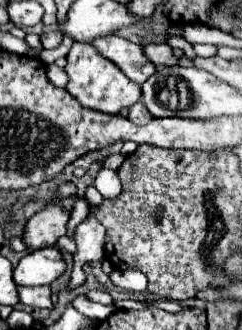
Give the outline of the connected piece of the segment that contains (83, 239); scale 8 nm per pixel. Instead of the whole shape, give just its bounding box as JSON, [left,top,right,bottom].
[67,216,105,289]

